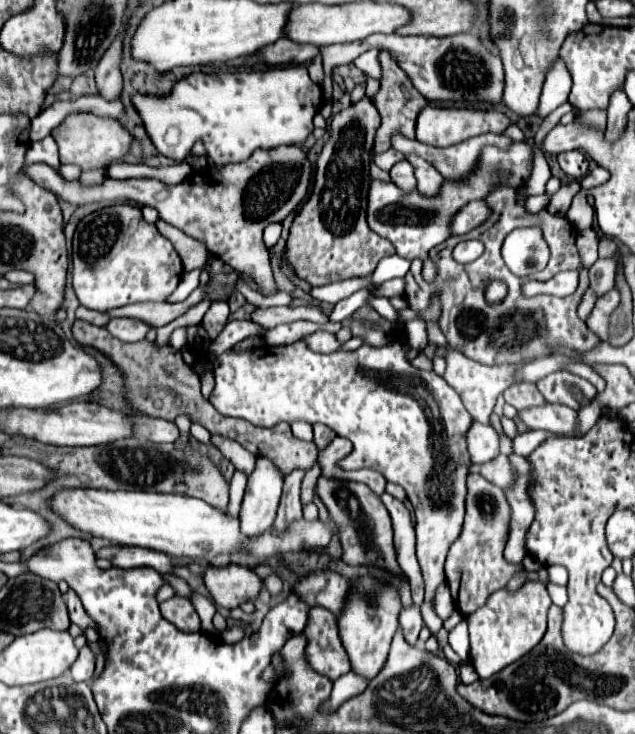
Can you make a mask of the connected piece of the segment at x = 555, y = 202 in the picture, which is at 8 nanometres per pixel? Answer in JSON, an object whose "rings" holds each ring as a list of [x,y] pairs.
{"rings":[[[575,180],[570,184],[561,185],[561,188],[553,195],[547,208],[551,214],[565,217],[565,212],[569,209],[573,196],[581,189],[578,182]]]}

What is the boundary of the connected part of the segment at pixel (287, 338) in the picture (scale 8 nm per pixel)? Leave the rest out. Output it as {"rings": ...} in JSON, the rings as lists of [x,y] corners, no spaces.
{"rings":[[[293,322],[293,324],[285,324],[285,326],[277,326],[273,330],[267,330],[263,334],[263,342],[269,346],[285,346],[285,344],[293,344],[293,342],[301,340],[301,334],[311,334],[317,330],[319,330],[317,324]]]}

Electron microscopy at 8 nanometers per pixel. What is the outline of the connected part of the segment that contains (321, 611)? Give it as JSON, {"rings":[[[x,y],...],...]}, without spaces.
{"rings":[[[313,606],[303,634],[307,637],[305,656],[315,672],[321,672],[329,680],[337,680],[351,670],[347,652],[337,636],[333,612],[323,606]]]}

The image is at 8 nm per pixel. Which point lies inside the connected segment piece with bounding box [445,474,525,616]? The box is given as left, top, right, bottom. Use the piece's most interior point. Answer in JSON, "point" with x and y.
{"point":[486,529]}

